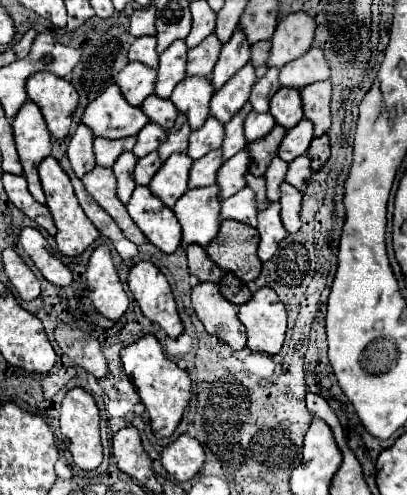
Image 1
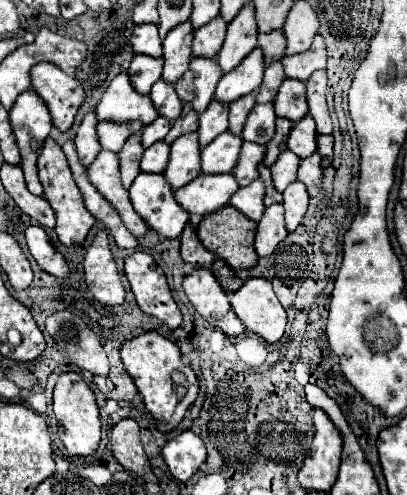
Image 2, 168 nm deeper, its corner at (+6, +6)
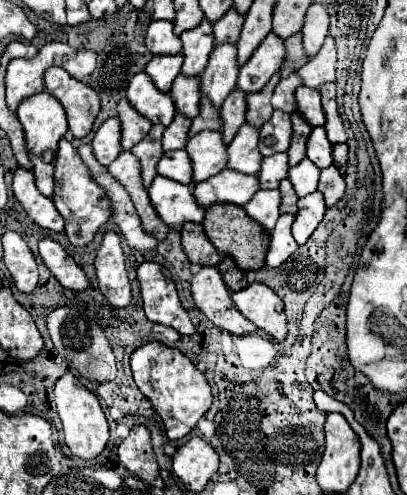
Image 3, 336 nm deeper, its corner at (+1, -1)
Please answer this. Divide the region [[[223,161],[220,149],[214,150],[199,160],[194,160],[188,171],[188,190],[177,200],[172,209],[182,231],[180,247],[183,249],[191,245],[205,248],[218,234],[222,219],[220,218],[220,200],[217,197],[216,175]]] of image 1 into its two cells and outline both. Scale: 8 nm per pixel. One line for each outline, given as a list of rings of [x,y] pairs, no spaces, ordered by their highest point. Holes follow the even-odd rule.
[[[220,149],[194,160],[188,171],[188,189],[198,189],[216,184],[216,175],[223,165]]]
[[[216,184],[188,189],[172,210],[182,231],[180,247],[183,249],[191,245],[205,248],[218,234],[222,219]]]

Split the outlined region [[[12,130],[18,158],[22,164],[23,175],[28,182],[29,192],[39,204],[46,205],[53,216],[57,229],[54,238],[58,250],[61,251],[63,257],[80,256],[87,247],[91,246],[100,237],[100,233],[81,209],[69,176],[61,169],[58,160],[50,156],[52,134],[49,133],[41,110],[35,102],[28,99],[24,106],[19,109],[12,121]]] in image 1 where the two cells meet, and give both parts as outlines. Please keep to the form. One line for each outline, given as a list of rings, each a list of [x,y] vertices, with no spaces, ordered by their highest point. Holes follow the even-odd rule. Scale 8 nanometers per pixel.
[[[28,99],[19,109],[12,121],[14,143],[23,175],[33,199],[46,205],[46,197],[38,175],[39,163],[50,156],[52,148],[51,133],[39,106]]]
[[[47,156],[39,163],[38,175],[46,197],[46,207],[51,211],[53,221],[57,232],[55,233],[55,240],[57,242],[58,250],[61,255],[75,257],[80,256],[85,249],[91,246],[99,237],[100,233],[90,222],[83,209],[79,205],[73,185],[71,185],[70,178],[61,169],[58,160],[53,156]]]

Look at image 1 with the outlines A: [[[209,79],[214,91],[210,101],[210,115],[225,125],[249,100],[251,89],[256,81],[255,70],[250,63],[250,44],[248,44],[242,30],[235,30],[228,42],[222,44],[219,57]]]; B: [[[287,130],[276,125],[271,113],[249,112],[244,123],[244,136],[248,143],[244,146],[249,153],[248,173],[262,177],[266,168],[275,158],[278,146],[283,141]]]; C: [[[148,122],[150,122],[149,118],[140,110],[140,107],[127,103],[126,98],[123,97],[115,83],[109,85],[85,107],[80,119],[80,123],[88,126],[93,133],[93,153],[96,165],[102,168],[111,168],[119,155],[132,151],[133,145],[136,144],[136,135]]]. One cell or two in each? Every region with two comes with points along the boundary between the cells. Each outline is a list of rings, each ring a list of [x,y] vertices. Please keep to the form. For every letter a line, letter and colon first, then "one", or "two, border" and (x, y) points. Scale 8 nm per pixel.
A: two, border (249, 63), (245, 63), (214, 92)
B: two, border (276, 125), (257, 140), (248, 142)
C: two, border (94, 137), (107, 137), (109, 139), (124, 138), (130, 135), (135, 137)

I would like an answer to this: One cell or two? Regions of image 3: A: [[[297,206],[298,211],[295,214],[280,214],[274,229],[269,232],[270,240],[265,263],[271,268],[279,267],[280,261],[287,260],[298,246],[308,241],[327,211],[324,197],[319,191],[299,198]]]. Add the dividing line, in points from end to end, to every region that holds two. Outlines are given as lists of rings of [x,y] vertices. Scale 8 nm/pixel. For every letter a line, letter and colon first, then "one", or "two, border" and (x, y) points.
A: two, border (295, 214), (290, 225), (290, 232), (293, 239), (299, 245)

